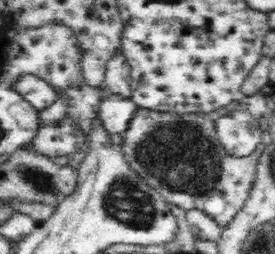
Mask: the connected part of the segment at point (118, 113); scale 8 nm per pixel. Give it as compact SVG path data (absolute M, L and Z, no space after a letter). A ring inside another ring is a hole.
M110 95L104 99L101 107L101 116L98 116L102 129L110 136L122 134L128 128L128 121L134 114L137 106L131 99Z

